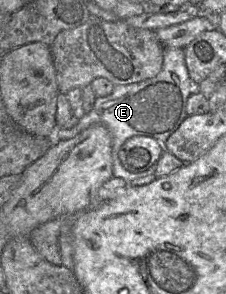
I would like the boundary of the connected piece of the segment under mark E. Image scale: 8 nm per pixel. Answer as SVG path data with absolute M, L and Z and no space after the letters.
M165 48L163 66L158 75L138 83L115 85L110 95L96 98L93 109L82 115L75 127L70 129L57 127L48 138L51 145L56 145L59 141L75 137L94 124L103 124L112 136L113 176L122 178L130 184L135 179L155 174L157 167L151 166L147 171L140 173L127 171L119 159L119 150L122 145L134 136L147 136L166 142L187 118L187 100L194 91L195 85L188 73L184 49Z

